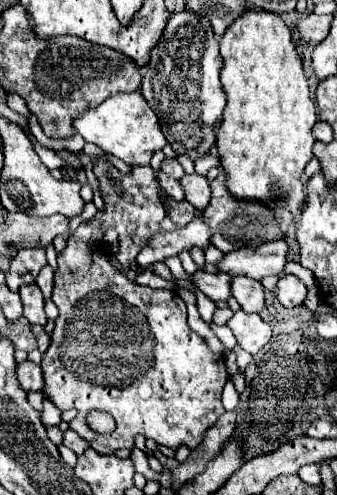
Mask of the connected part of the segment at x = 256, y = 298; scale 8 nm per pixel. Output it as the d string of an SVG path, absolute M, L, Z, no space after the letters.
M232 277L230 291L232 291L232 297L240 303L240 307L244 311L250 311L250 313L262 311L262 307L264 307L264 287L262 287L260 281L248 279L248 277Z

